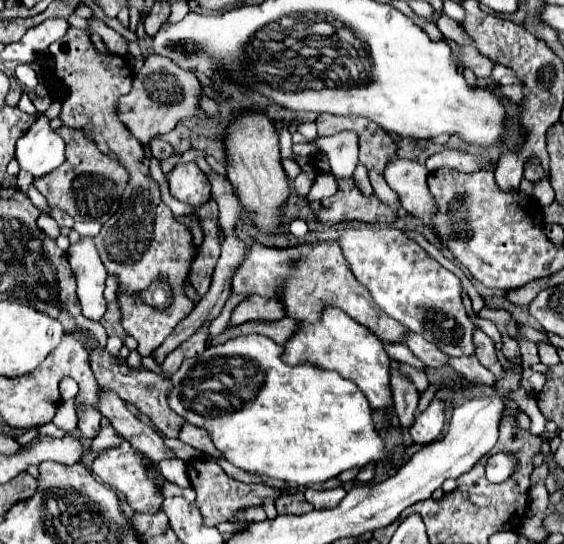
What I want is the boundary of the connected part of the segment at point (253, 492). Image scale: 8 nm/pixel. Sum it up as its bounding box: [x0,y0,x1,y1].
[187,459,281,527]

